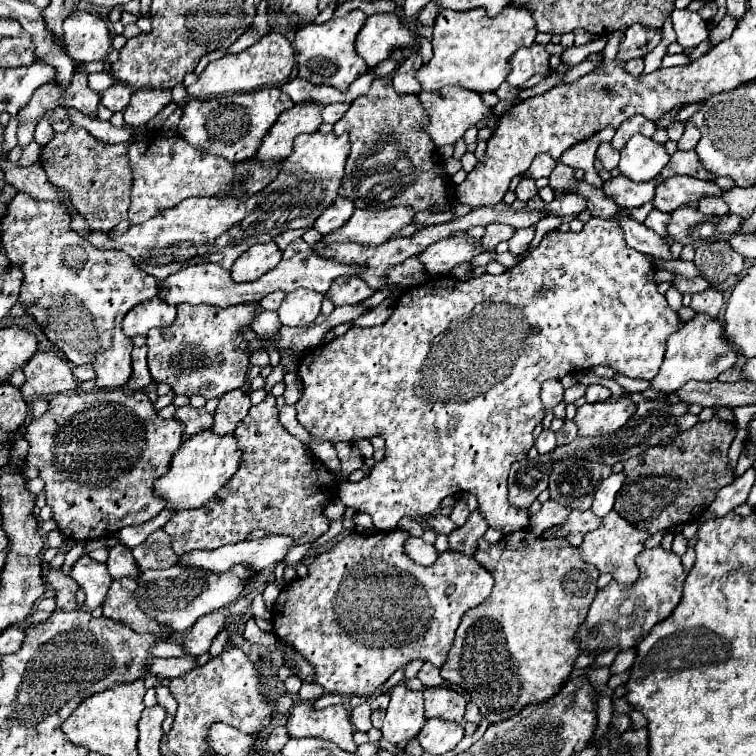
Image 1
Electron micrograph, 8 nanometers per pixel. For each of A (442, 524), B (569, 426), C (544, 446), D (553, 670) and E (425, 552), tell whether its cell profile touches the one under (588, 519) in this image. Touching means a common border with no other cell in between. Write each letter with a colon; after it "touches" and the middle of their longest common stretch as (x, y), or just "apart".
A: apart
B: apart
C: apart
D: touches (553, 537)
E: apart

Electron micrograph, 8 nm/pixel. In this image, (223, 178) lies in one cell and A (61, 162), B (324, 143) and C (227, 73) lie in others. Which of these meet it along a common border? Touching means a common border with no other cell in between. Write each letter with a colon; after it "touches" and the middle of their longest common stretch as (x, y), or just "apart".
A: touches (131, 178)
B: touches (174, 206)
C: apart

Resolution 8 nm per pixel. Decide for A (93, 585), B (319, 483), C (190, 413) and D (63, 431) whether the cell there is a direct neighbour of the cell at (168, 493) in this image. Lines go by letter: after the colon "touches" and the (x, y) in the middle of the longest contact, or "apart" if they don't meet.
A: apart
B: touches (223, 485)
C: touches (200, 432)
D: touches (163, 474)

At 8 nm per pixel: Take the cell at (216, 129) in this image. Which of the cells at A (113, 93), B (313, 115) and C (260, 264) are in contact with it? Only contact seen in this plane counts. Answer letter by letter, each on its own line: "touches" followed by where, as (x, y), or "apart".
A: apart
B: touches (270, 129)
C: apart

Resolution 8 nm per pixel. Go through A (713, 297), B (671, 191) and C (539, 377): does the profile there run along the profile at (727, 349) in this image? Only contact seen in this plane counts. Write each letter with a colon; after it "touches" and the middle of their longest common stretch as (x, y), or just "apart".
A: touches (707, 315)
B: apart
C: touches (665, 349)

